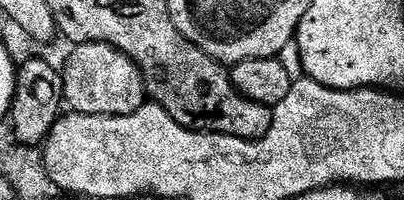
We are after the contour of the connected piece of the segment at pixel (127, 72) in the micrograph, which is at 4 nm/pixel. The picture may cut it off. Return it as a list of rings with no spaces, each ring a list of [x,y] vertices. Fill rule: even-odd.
[[[89,41],[86,45],[74,45],[71,48],[70,58],[66,66],[61,66],[63,77],[64,101],[73,112],[84,115],[104,115],[105,117],[127,117],[136,111],[140,111],[142,105],[147,104],[146,84],[142,78],[142,72],[131,57],[124,55],[116,47]]]

